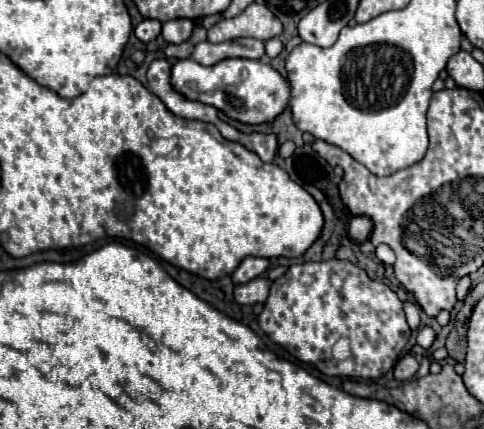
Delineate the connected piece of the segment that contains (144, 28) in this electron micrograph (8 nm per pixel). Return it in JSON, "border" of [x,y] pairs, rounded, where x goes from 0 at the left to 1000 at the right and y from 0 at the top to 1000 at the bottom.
{"border":[[[293,47],[277,65],[277,79],[281,79],[285,93],[310,98],[310,93],[318,93],[331,79],[331,70],[335,70],[335,51],[326,51],[326,47]]]}

